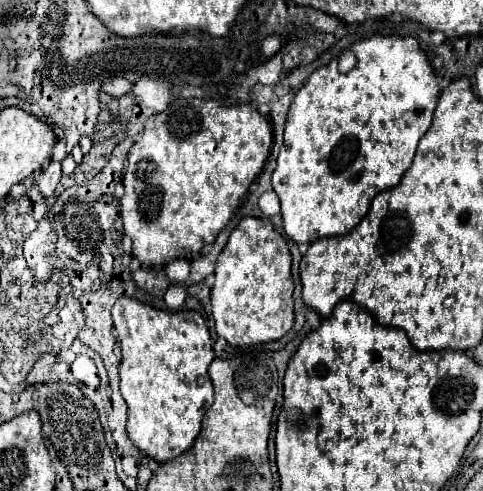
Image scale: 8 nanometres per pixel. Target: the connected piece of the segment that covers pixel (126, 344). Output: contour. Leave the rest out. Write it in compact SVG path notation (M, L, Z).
M118 298L112 308L112 320L122 348L120 392L128 404L126 432L138 450L142 450L158 464L166 464L192 446L192 442L200 434L200 422L214 402L214 388L208 376L208 366L214 360L214 350L208 326L198 312L156 310L134 298Z

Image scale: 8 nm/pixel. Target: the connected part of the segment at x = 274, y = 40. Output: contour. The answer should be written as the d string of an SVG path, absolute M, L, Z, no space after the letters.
M268 36L264 42L262 42L262 46L260 46L260 54L262 54L262 58L272 58L276 52L280 50L280 38L278 36Z

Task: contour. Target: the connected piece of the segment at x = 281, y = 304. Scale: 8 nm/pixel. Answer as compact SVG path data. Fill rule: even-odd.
M242 218L216 260L216 282L210 294L216 334L230 346L258 346L284 338L294 324L290 264L288 244L268 220Z

